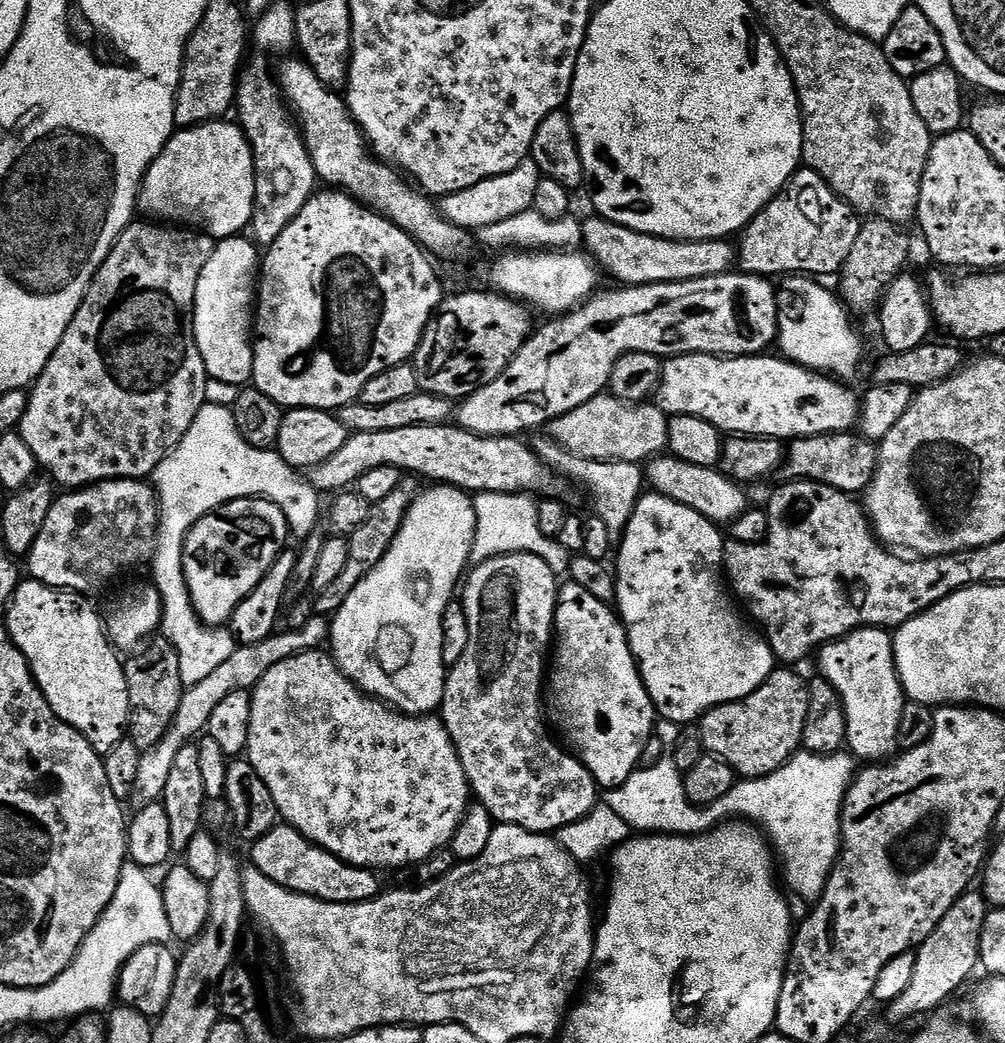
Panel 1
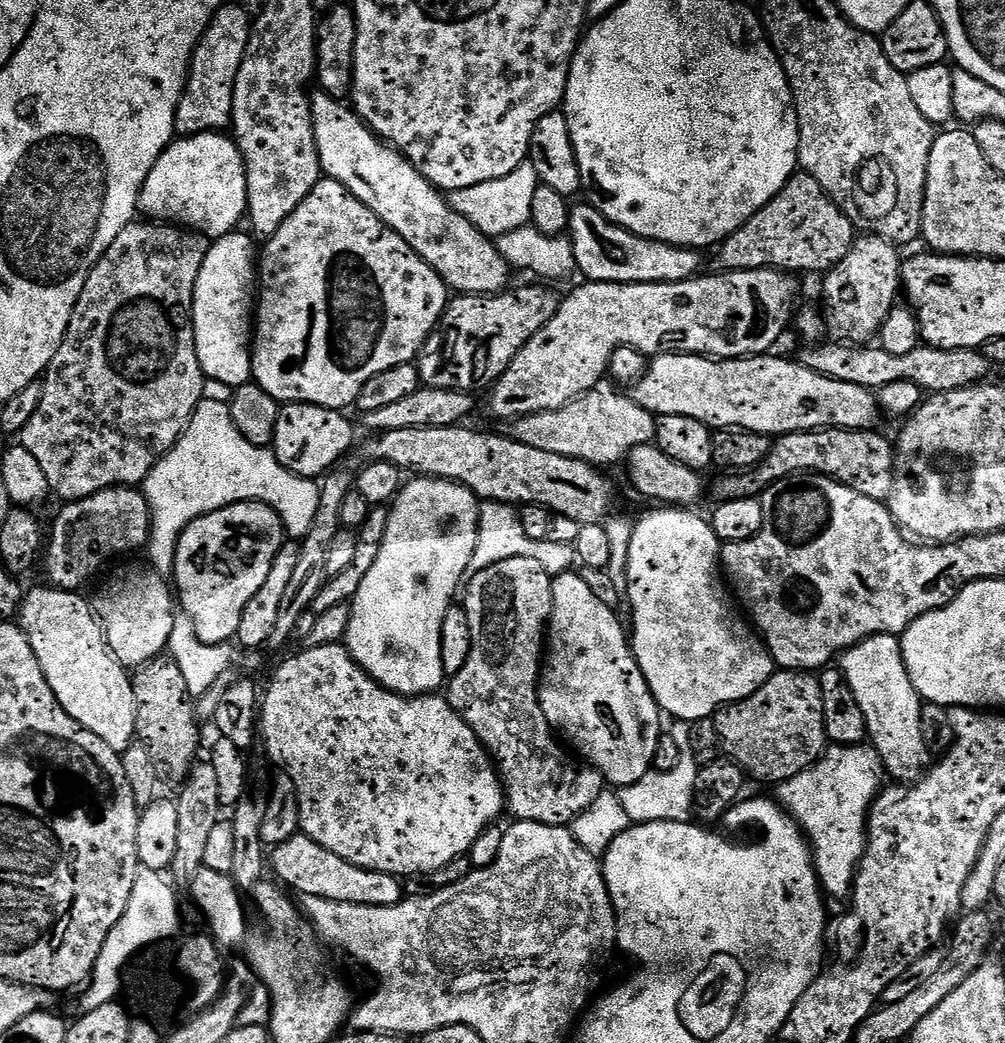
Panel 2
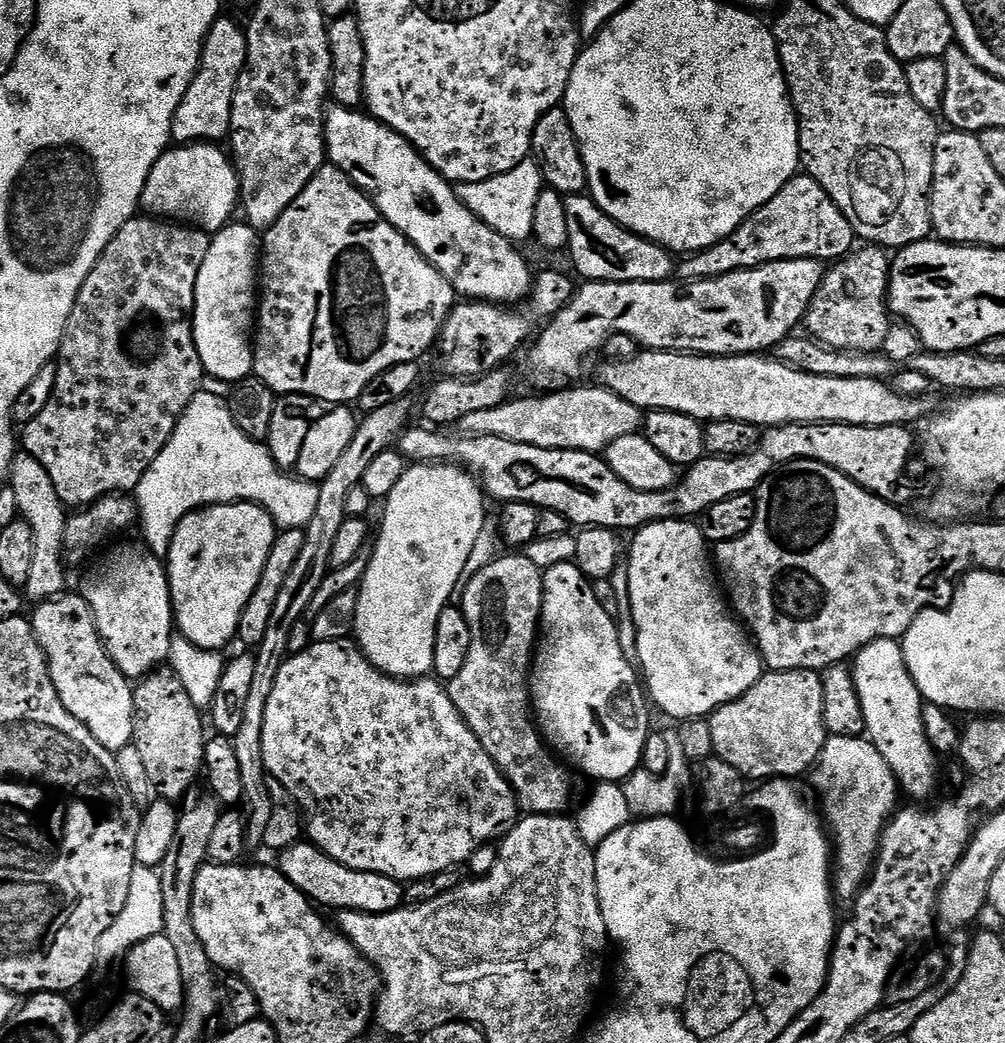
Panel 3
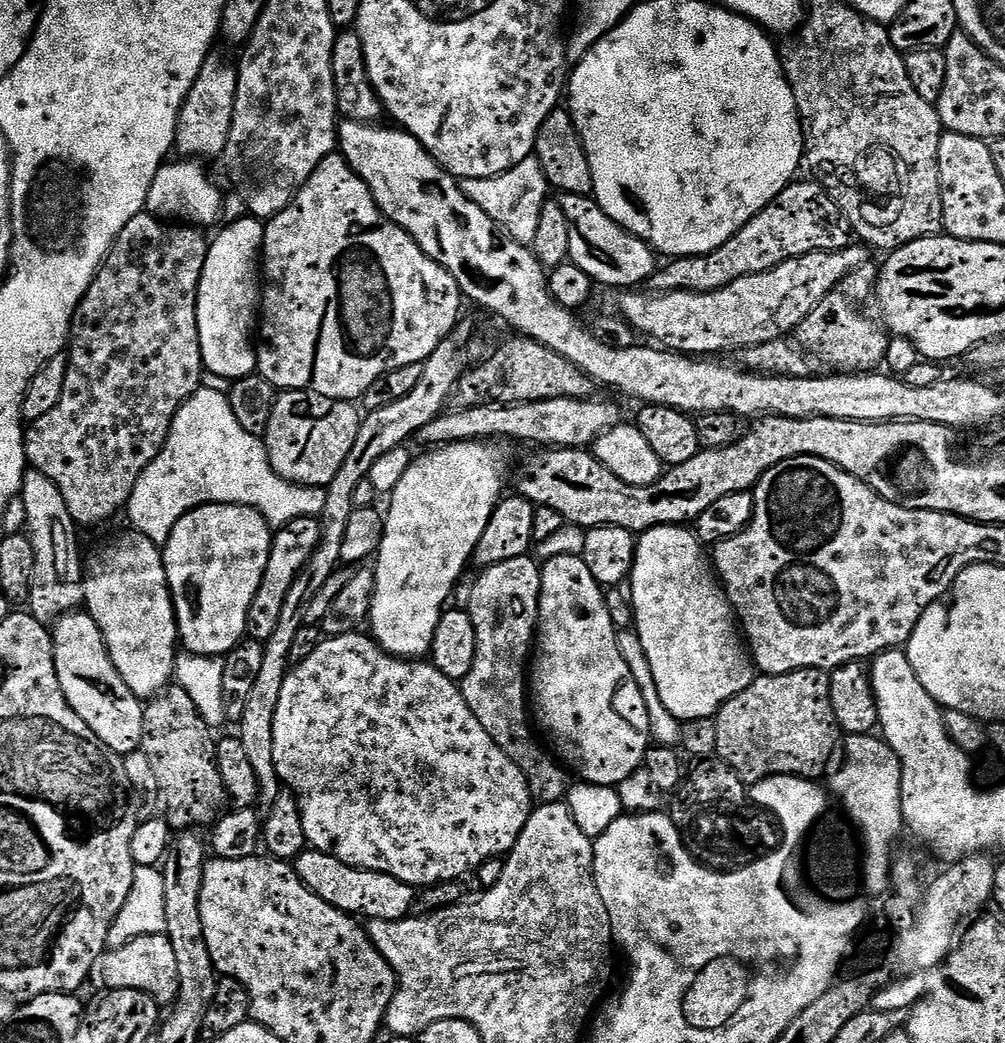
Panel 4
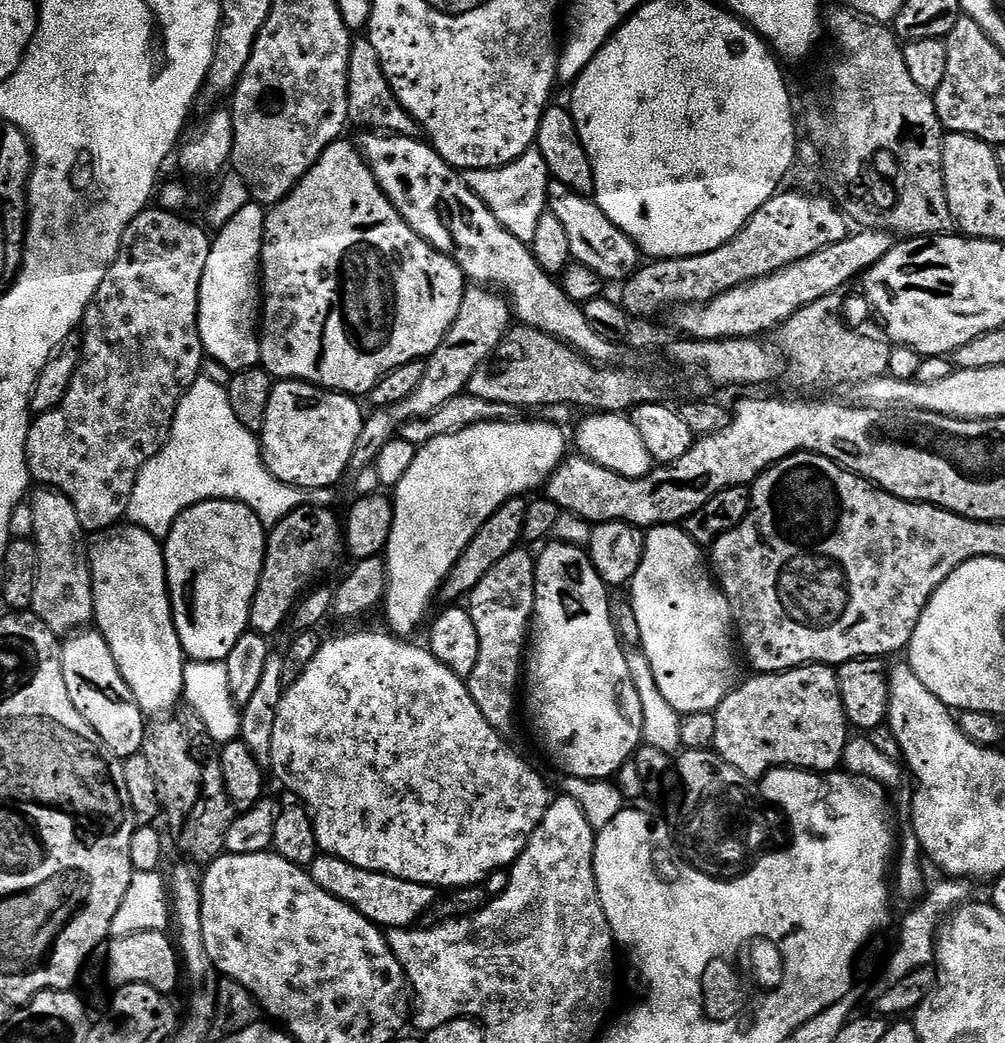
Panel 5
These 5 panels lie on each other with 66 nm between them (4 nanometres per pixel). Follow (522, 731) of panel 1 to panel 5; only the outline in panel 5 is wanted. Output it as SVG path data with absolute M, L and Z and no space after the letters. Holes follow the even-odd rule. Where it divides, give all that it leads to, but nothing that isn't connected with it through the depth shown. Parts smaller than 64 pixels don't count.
M516 547L467 597L466 607L478 630L478 666L466 677L470 698L478 702L482 718L501 734L508 734L518 712L518 693L522 688L522 665L530 640L530 625L536 611L536 561L533 553ZM517 692L517 700L516 700Z

